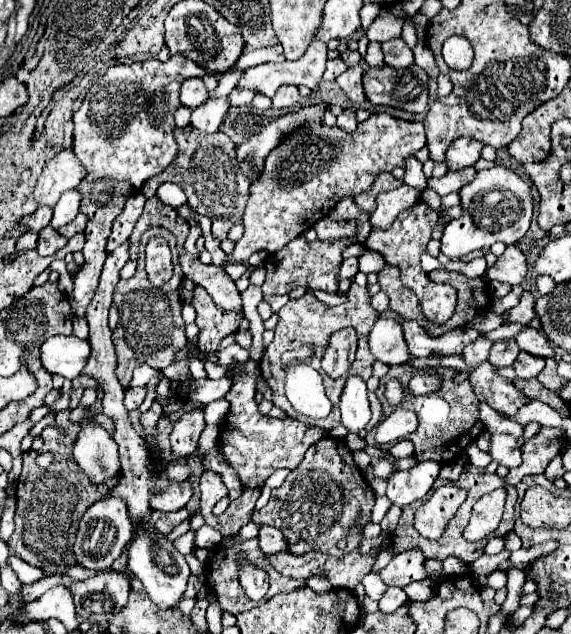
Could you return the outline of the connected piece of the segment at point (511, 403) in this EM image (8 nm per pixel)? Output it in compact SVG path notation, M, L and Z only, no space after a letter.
M488 361L470 371L470 381L480 403L490 405L502 415L516 415L520 407L530 403L530 399L524 397L524 393L520 393L512 381L496 375Z

